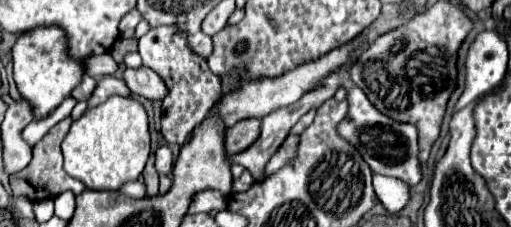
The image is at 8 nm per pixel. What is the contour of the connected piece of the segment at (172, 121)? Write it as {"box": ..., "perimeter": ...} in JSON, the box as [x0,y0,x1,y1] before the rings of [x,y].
{"box":[138,26,220,144],"perimeter":[[[156,26],[140,38],[138,52],[144,66],[168,82],[168,98],[162,100],[162,134],[170,144],[184,144],[192,130],[206,118],[214,100],[220,94],[220,80],[208,68],[208,62],[198,56],[186,40],[186,34],[178,26]]]}

